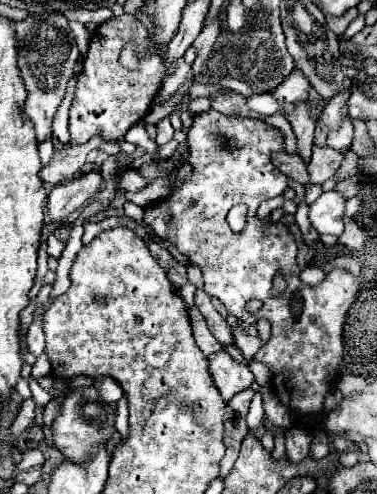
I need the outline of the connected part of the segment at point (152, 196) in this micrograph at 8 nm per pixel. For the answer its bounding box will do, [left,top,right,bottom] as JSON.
[117,179,170,207]

